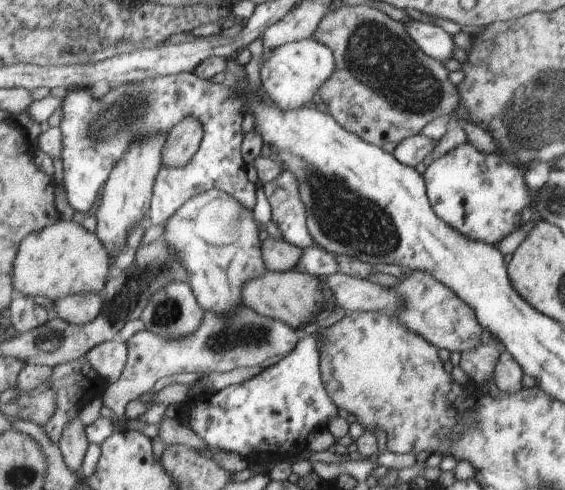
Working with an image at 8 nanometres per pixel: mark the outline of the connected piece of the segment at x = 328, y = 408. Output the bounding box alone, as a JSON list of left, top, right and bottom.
[181,329,344,463]

